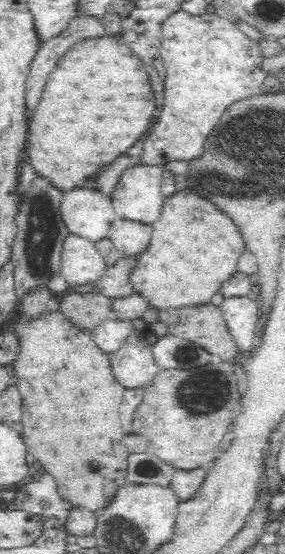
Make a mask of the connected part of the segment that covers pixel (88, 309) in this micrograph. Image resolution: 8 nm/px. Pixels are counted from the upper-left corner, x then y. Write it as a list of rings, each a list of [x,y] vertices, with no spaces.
[[[69,290],[59,296],[59,305],[78,328],[92,331],[112,316],[113,300],[96,291],[76,293]]]

